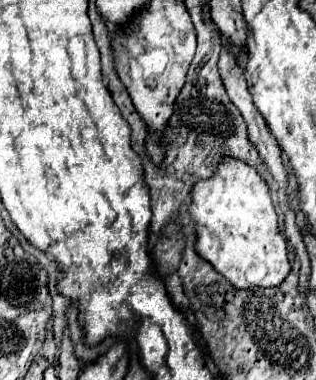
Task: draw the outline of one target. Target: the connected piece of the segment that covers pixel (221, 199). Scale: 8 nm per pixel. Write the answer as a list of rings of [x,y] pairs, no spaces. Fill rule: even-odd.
[[[224,157],[214,175],[192,185],[190,215],[196,227],[196,253],[212,263],[234,287],[274,287],[280,285],[290,263],[286,257],[286,237],[278,229],[268,185],[260,179],[254,167],[244,161]]]

